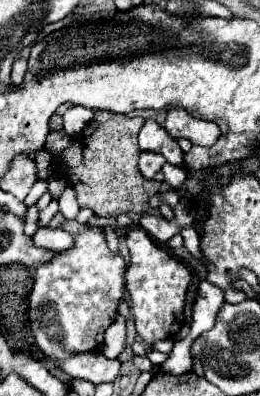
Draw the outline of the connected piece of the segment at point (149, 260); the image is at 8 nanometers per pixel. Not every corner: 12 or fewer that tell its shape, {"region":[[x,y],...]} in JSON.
{"region":[[143,228],[127,234],[139,338],[173,338],[193,271]]}

